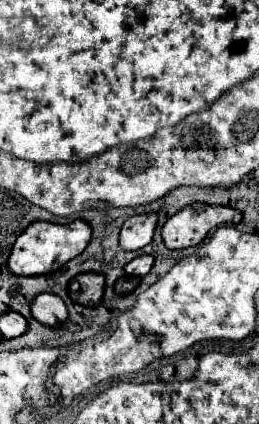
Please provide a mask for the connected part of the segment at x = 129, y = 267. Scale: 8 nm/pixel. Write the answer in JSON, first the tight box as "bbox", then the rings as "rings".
{"bbox":[124,254,154,276],"rings":[[[142,254],[142,256],[134,258],[132,262],[128,262],[124,266],[124,270],[130,276],[146,276],[150,272],[150,268],[152,268],[152,262],[154,262],[154,258],[150,254]]]}

